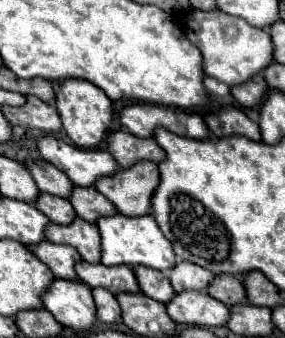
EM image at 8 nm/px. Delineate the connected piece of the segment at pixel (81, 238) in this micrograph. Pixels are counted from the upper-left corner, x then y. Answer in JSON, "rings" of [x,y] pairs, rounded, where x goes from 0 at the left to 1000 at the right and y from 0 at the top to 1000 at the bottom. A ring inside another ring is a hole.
{"rings":[[[260,645],[232,669],[175,657],[168,680],[154,680],[154,698],[175,716],[260,728],[316,781],[351,775],[351,686],[323,657],[295,657],[288,645]]]}

